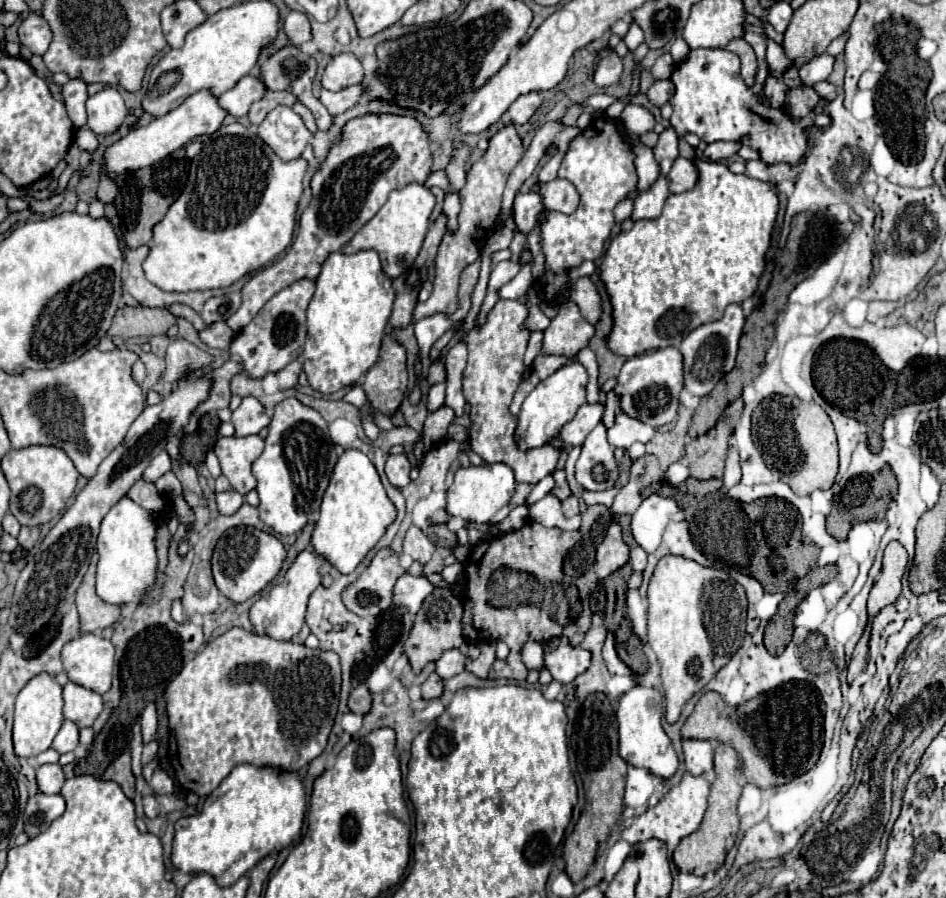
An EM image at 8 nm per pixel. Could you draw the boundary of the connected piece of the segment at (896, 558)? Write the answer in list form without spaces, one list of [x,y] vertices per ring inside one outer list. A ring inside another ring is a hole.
[[[890,542],[884,550],[882,576],[874,584],[868,598],[868,616],[870,620],[886,606],[894,604],[902,590],[902,576],[908,568],[908,554],[900,542]]]

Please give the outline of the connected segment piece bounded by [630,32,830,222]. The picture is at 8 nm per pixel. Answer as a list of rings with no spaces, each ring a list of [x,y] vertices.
[[[746,32],[744,38],[752,46],[752,50],[758,58],[758,82],[752,88],[744,86],[744,82],[742,82],[740,58],[726,48],[692,50],[690,56],[682,64],[678,64],[676,70],[672,72],[676,92],[674,92],[670,104],[674,106],[676,122],[670,122],[672,128],[666,128],[660,134],[658,144],[654,146],[654,156],[662,168],[662,176],[654,186],[650,186],[646,192],[638,194],[638,200],[634,200],[634,210],[630,216],[634,222],[652,220],[662,214],[662,206],[664,206],[666,198],[670,196],[664,176],[670,172],[670,166],[672,166],[672,164],[664,164],[664,162],[672,162],[674,158],[678,158],[678,138],[682,136],[682,128],[698,134],[698,138],[708,144],[724,140],[724,142],[740,142],[744,146],[750,146],[752,150],[756,150],[760,154],[760,160],[764,164],[784,162],[784,164],[790,164],[796,168],[802,162],[802,158],[806,156],[806,150],[810,148],[810,144],[808,144],[810,130],[812,128],[822,130],[824,126],[830,124],[830,118],[826,114],[810,112],[808,116],[794,120],[788,116],[786,110],[766,104],[762,100],[762,88],[764,88],[764,82],[768,76],[766,42],[754,32]]]

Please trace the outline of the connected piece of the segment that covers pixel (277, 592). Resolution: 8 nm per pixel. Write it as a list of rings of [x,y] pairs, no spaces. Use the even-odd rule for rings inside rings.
[[[310,548],[300,552],[298,558],[294,560],[294,564],[288,568],[284,580],[280,584],[272,586],[268,594],[264,594],[258,602],[252,604],[250,622],[252,622],[256,634],[266,634],[266,636],[270,634],[270,638],[274,638],[274,640],[290,640],[292,636],[296,636],[300,632],[300,628],[304,624],[304,612],[306,612],[308,598],[322,580],[322,576],[318,574],[318,568],[322,562],[324,562],[324,558],[318,556]]]

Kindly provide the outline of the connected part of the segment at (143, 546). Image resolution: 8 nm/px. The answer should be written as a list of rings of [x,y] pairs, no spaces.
[[[124,496],[118,504],[110,508],[110,512],[102,518],[100,534],[96,542],[96,550],[100,554],[98,574],[96,574],[96,592],[102,600],[110,604],[138,604],[142,602],[148,586],[154,584],[156,578],[156,548],[154,548],[154,518],[128,496]]]

